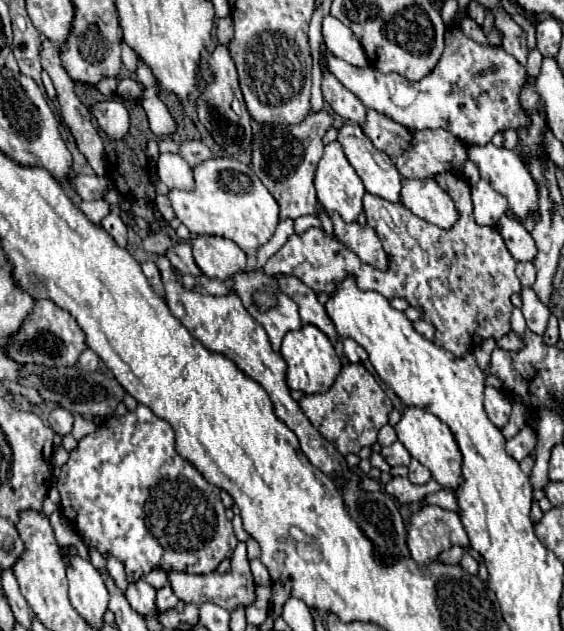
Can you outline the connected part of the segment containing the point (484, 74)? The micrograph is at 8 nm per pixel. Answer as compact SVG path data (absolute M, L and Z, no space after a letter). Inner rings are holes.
M448 26L446 48L440 62L426 78L410 86L398 74L382 74L372 66L356 68L330 52L326 52L326 64L328 70L350 92L354 92L366 108L386 114L402 126L416 130L446 128L468 144L486 146L496 132L528 124L518 98L526 80L524 66L520 66L516 58L506 53L501 46L492 47L474 42L460 30L460 26Z

